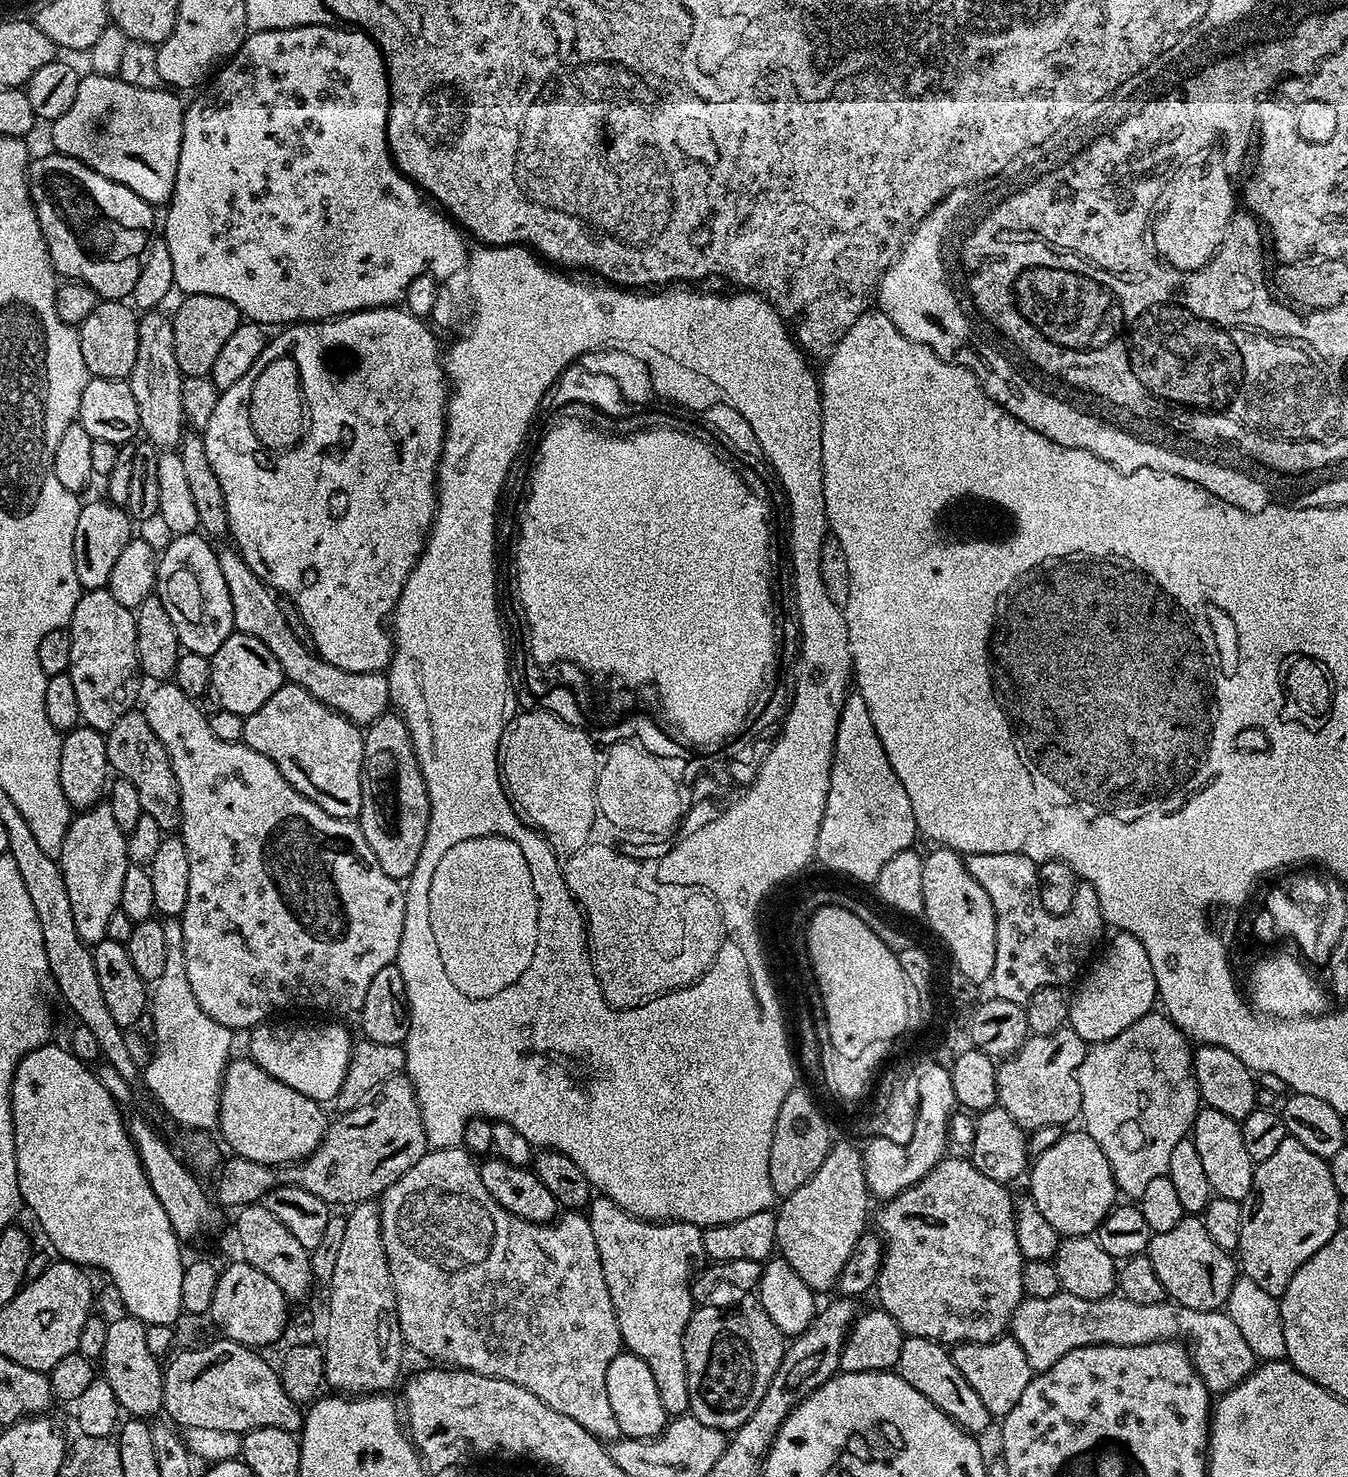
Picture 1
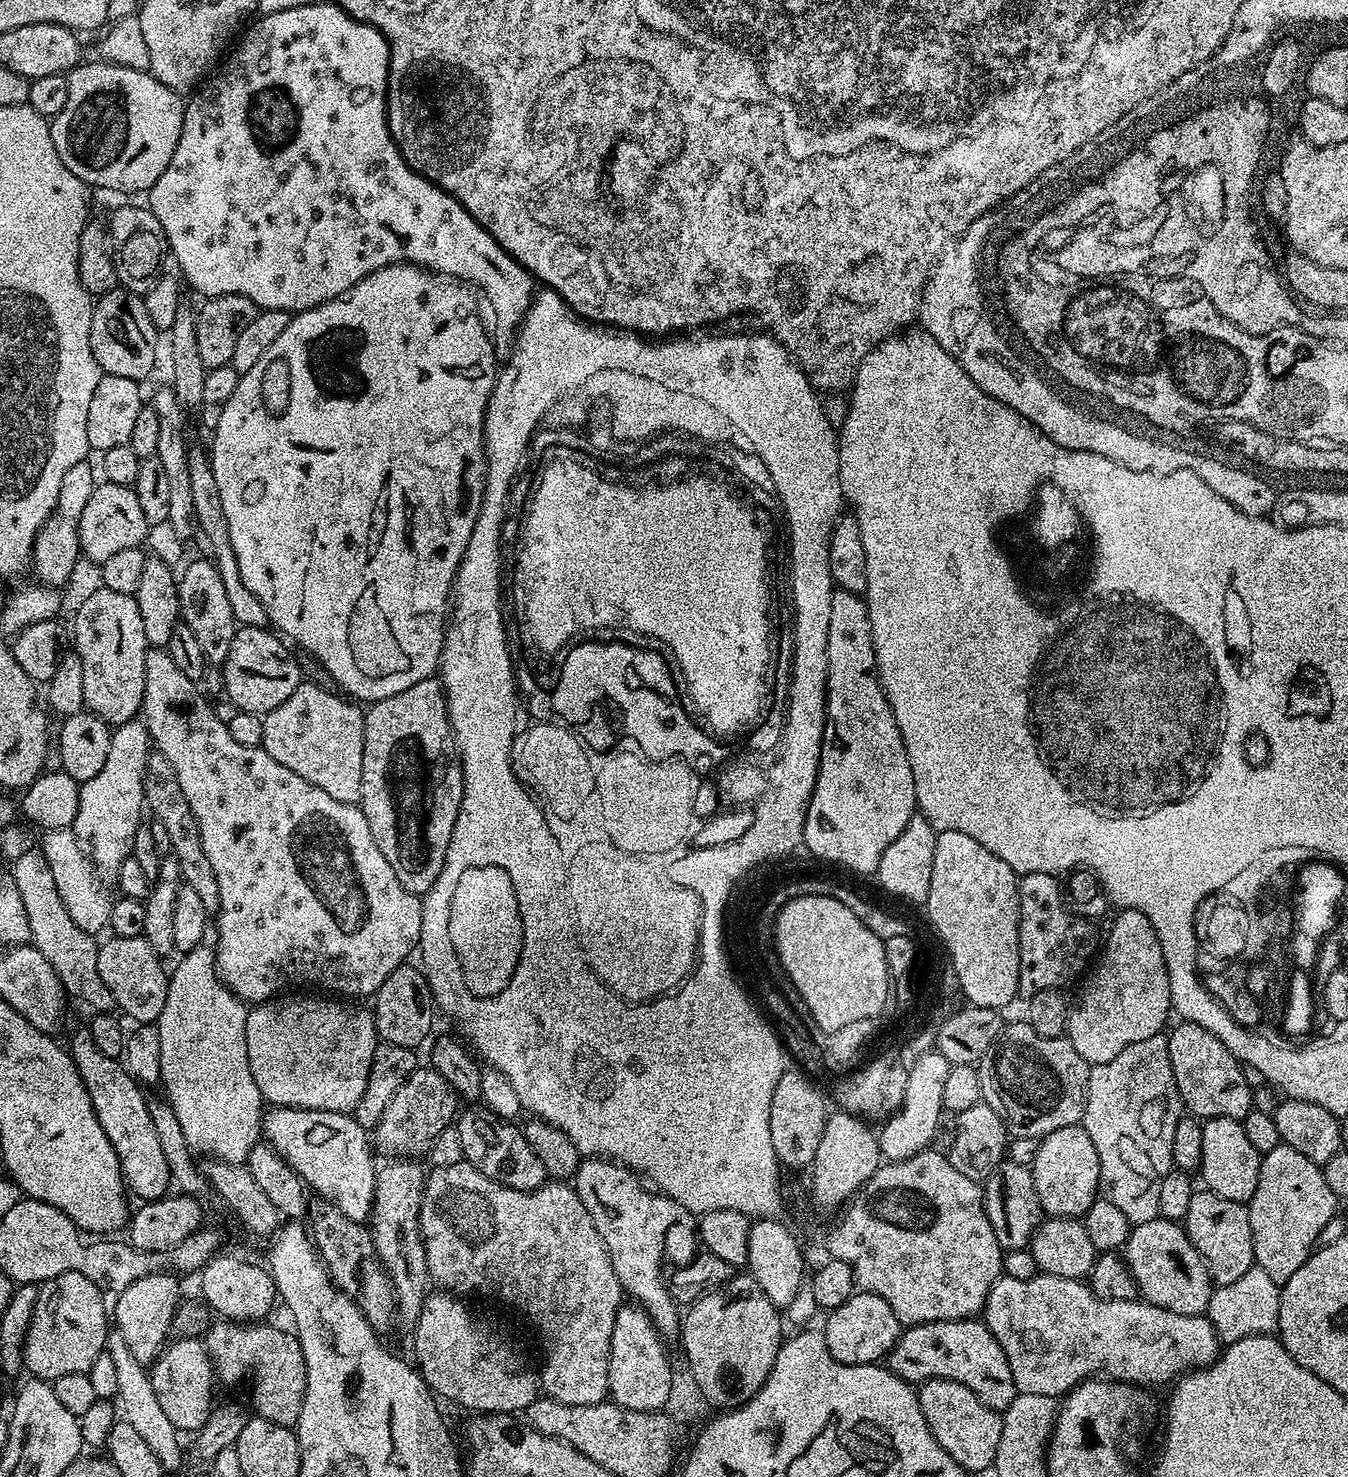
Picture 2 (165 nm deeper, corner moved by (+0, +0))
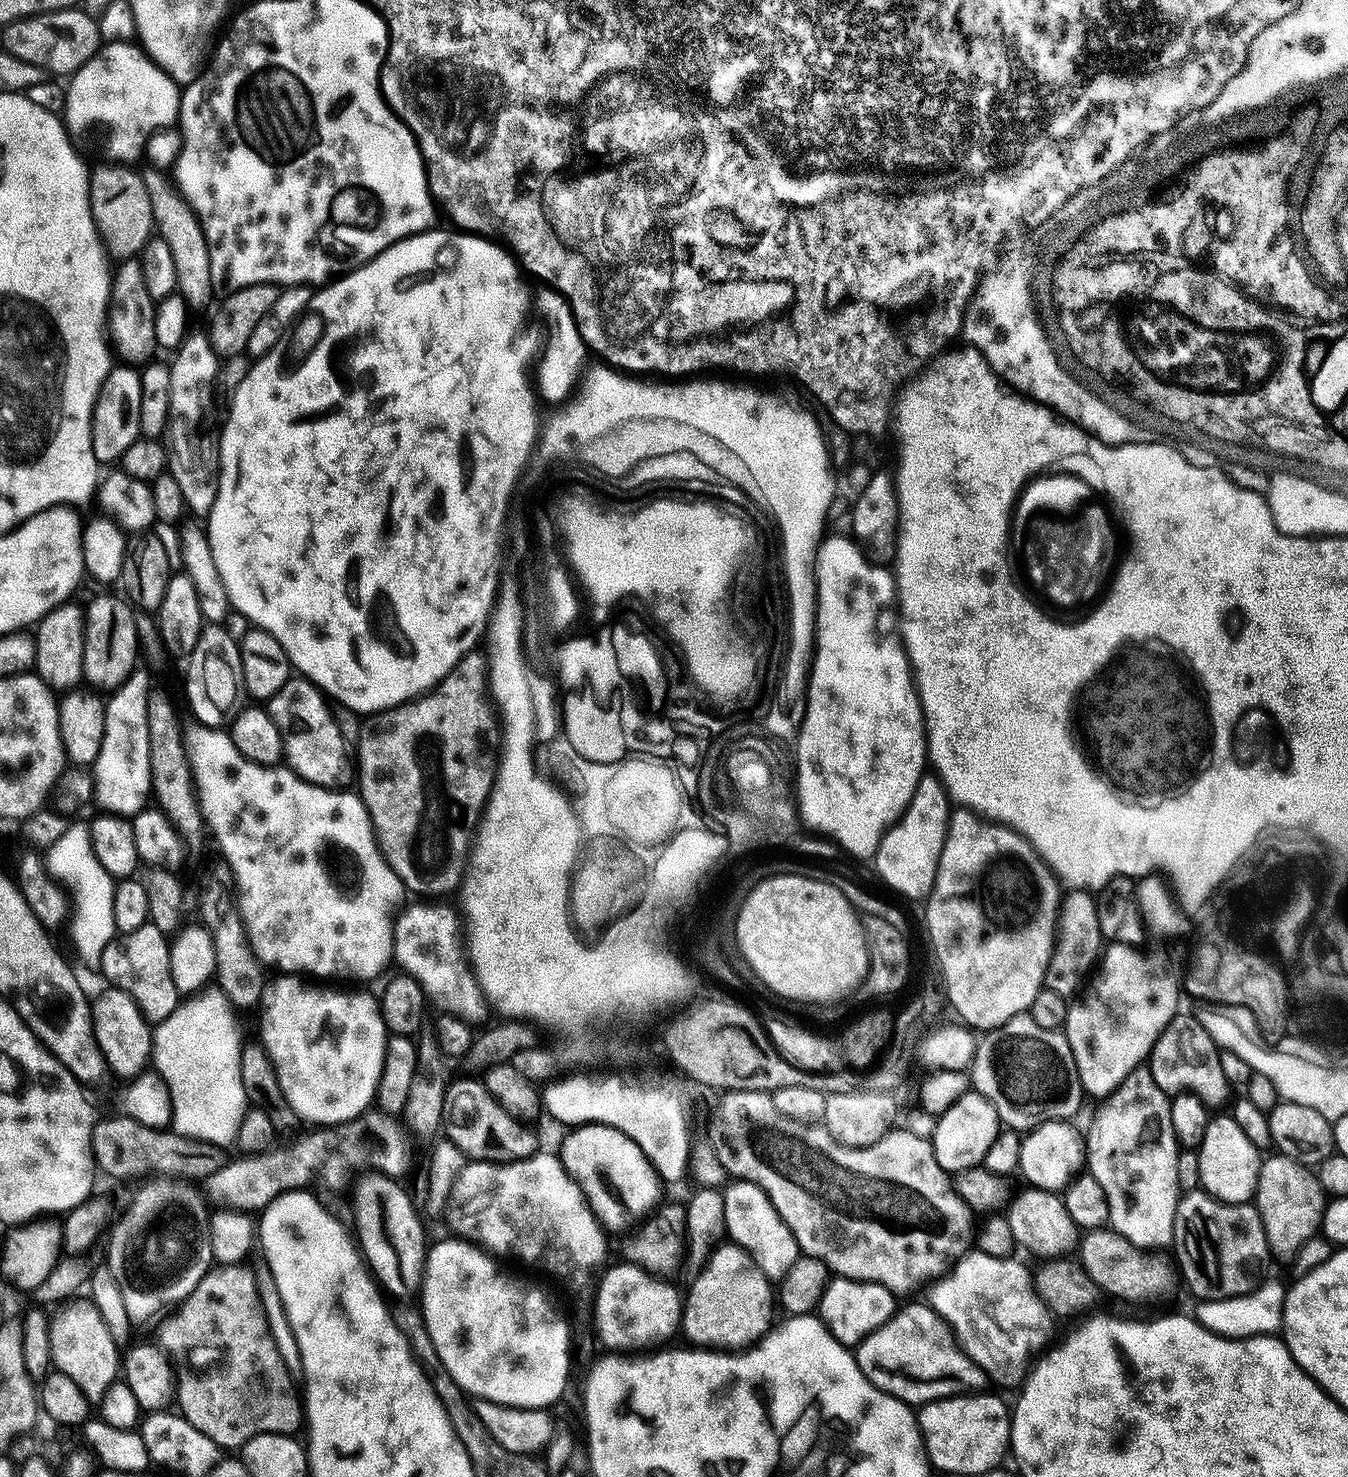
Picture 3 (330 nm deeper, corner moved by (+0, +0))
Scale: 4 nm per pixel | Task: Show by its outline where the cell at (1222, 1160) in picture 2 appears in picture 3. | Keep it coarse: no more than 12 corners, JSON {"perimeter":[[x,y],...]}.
{"perimeter":[[1231,1115],[1211,1117],[1200,1184],[1227,1204],[1256,1195],[1262,1152]]}

